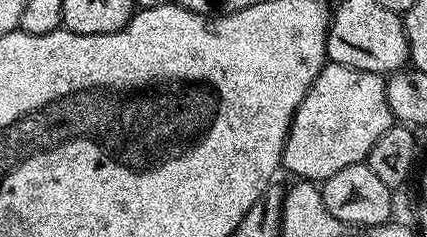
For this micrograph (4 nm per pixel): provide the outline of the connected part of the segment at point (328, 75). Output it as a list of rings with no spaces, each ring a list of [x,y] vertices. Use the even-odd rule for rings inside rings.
[[[327,62],[290,122],[282,167],[302,181],[325,181],[332,173],[363,162],[372,145],[395,123],[383,76]]]

